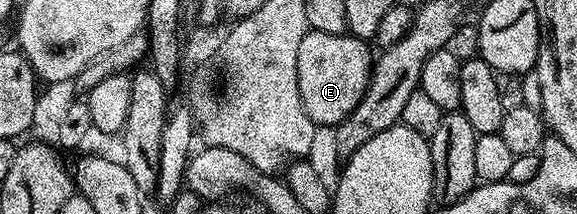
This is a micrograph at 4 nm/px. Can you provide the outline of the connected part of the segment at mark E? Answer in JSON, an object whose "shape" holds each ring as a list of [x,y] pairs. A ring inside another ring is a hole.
{"shape":[[[309,30],[306,36],[302,36],[302,44],[298,44],[298,92],[302,96],[302,104],[315,122],[317,127],[335,128],[358,108],[362,96],[368,87],[368,81],[372,78],[374,54],[368,51],[369,43],[362,38],[354,38],[351,34],[339,34],[330,36],[326,32]]]}

